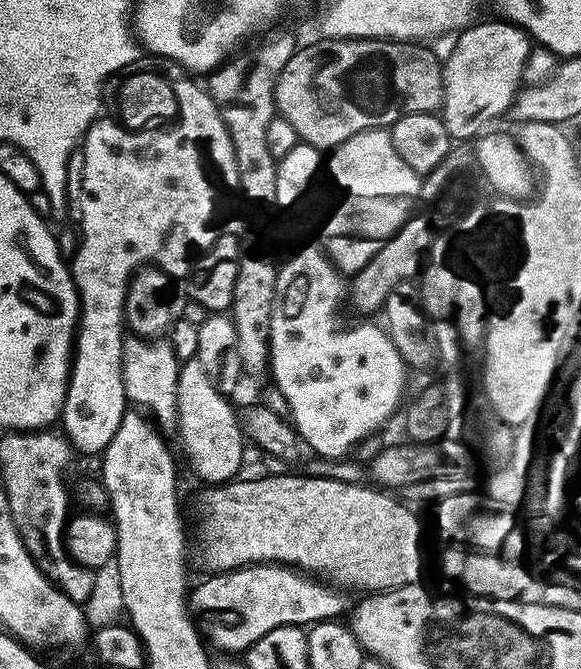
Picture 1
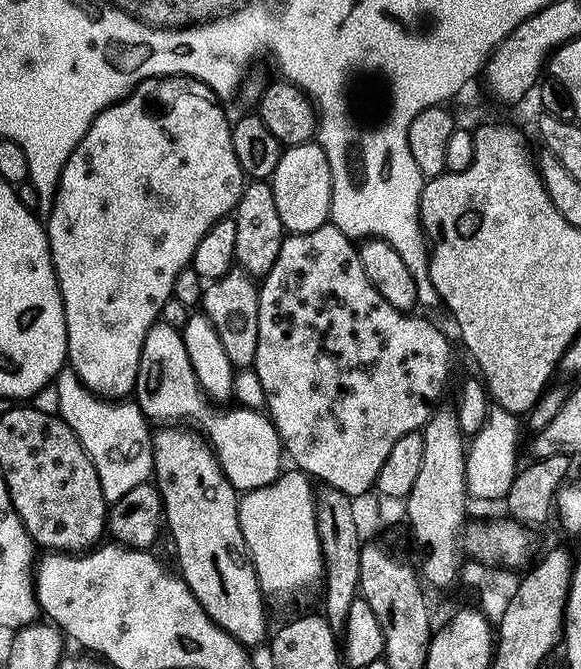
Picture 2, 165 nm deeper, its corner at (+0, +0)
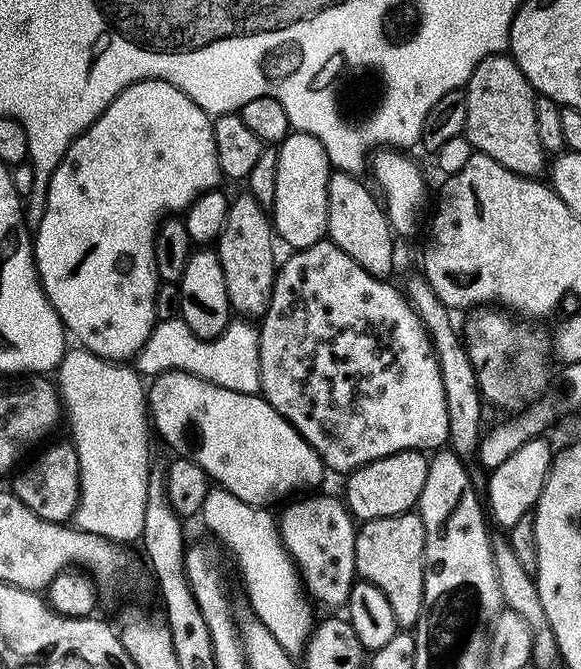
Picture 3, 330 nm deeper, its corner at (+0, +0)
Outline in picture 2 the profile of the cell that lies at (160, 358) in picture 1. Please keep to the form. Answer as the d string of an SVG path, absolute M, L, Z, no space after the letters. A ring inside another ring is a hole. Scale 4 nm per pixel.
M160 426L152 433L154 484L160 492L166 532L172 535L172 544L176 547L176 560L180 563L179 575L194 594L194 598L198 598L204 613L219 628L226 630L226 634L245 646L260 644L263 640L265 643L270 632L268 616L264 613L266 596L260 589L259 578L256 577L242 530L239 529L238 493L224 477L224 471L211 444L199 431L191 432L188 428L191 427Z

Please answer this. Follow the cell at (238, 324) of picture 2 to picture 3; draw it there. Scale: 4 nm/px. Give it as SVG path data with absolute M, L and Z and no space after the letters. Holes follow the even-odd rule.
M247 190L241 191L241 196L233 195L226 214L226 226L222 226L214 251L222 262L222 274L226 274L226 294L237 317L262 318L266 314L278 271L275 243L269 209L263 208L258 198L251 196Z

